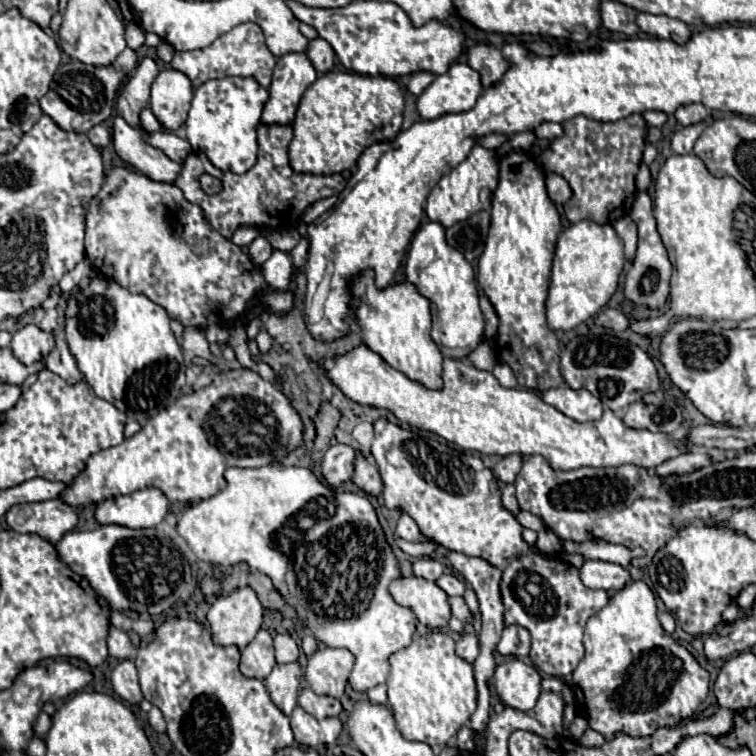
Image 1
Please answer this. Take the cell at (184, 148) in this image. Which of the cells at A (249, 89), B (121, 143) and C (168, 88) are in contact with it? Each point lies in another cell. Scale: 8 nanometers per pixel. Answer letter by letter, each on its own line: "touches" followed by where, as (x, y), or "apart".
A: touches (188, 141)
B: touches (161, 150)
C: touches (170, 130)

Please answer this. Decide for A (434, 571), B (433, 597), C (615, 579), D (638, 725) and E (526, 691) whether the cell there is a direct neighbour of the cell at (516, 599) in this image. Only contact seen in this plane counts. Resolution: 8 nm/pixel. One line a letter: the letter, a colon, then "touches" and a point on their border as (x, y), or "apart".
A: apart
B: apart
C: touches (590, 587)
D: touches (583, 632)
E: touches (535, 667)

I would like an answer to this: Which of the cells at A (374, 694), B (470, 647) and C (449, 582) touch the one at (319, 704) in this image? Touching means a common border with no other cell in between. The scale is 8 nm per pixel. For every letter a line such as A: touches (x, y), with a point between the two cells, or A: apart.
A: apart
B: apart
C: apart

